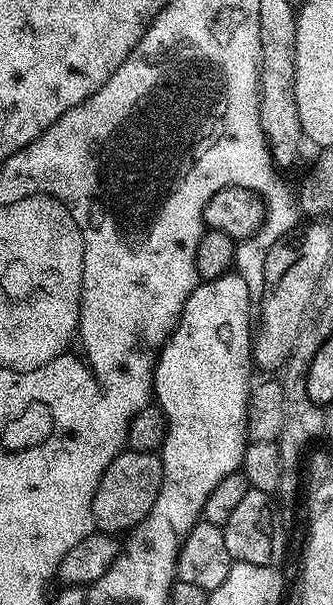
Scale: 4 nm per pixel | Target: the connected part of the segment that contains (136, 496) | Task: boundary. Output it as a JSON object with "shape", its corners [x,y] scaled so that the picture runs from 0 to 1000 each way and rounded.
{"shape":[[[372,742],[315,774],[279,820],[279,853],[285,868],[306,881],[336,886],[366,884],[366,876],[402,878],[417,864],[435,861],[489,798],[489,760],[474,749],[399,747]]]}

